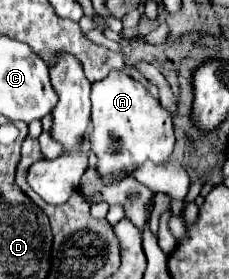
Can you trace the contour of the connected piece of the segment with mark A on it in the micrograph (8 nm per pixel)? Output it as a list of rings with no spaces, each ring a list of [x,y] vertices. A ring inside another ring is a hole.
[[[111,72],[105,80],[93,84],[91,90],[91,126],[89,144],[97,156],[99,178],[117,178],[137,170],[145,162],[165,164],[173,152],[175,134],[169,112],[145,90],[145,86],[133,80],[127,72]]]

